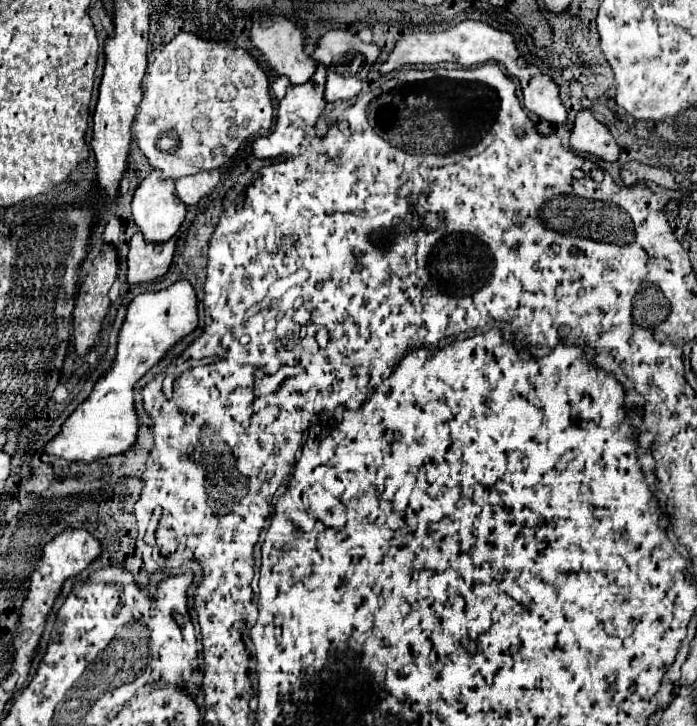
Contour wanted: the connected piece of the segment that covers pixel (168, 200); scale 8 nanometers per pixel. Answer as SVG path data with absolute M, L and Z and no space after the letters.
M152 171L134 193L132 215L134 215L138 229L146 237L146 241L162 243L162 241L168 241L170 237L174 237L176 231L182 227L182 223L186 219L186 205L178 199L176 189L174 189L174 181L170 179L170 183L168 183L166 179L162 179L162 173Z

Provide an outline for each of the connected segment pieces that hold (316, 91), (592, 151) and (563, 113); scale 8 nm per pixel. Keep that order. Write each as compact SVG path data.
M318 65L318 71L314 73L314 77L308 83L302 85L290 85L286 89L286 95L280 99L278 103L278 117L276 117L276 131L266 135L266 137L258 137L252 145L254 155L260 159L268 159L268 157L280 157L280 155L292 155L298 147L304 145L306 133L314 127L316 119L320 117L320 113L326 107L324 101L324 83L326 83L326 67Z
M586 109L580 111L574 121L570 147L574 151L588 153L596 159L610 161L610 163L618 161L618 157L620 157L620 147L614 141L610 129L606 129L606 125L596 121L594 115Z
M522 69L524 107L552 123L566 123L568 111L560 101L560 87L540 69Z

